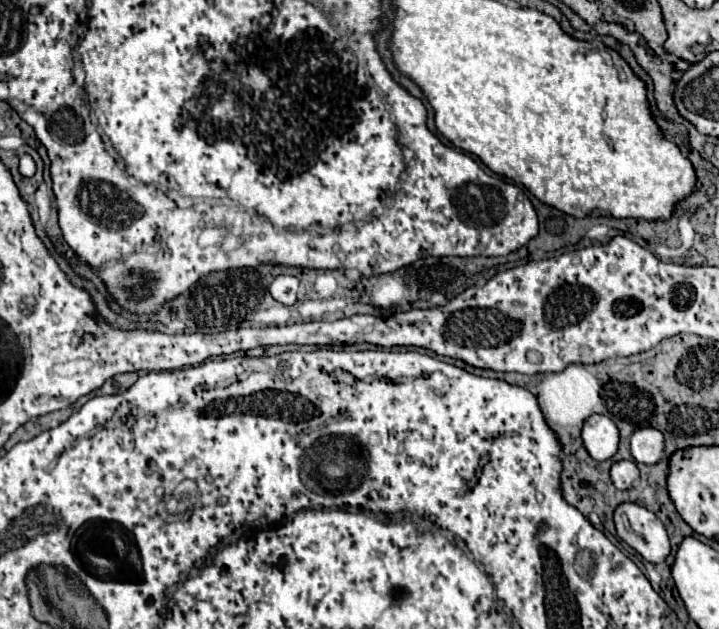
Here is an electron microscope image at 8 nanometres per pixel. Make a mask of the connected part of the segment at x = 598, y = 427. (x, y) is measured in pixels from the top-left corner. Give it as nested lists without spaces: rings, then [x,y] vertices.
[[[594,414],[584,422],[580,438],[582,438],[582,444],[588,450],[588,454],[600,462],[608,460],[616,454],[618,440],[620,440],[616,424],[602,414]]]

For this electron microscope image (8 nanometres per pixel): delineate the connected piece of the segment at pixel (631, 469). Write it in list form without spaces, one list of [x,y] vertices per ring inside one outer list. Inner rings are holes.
[[[618,460],[610,468],[610,478],[618,490],[628,490],[638,478],[638,466],[632,460]]]

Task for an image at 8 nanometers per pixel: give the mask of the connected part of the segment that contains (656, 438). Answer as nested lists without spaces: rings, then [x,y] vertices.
[[[638,428],[630,436],[630,452],[636,462],[654,464],[664,450],[664,436],[654,428]]]

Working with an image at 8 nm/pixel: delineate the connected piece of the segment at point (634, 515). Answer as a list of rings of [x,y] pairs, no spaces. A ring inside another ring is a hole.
[[[622,502],[614,510],[614,524],[618,536],[632,546],[644,560],[658,564],[670,554],[670,542],[660,518],[636,502]],[[622,516],[628,518],[630,532],[624,528]]]

